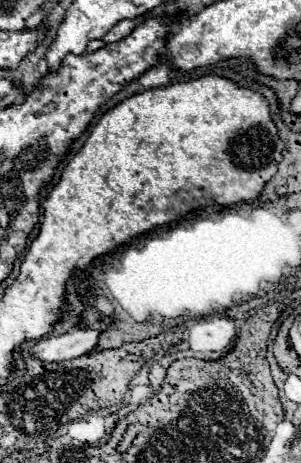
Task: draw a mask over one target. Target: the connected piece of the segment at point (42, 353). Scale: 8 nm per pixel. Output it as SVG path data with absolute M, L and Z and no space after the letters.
M78 327L64 335L48 335L34 343L32 357L44 363L54 363L54 361L64 361L64 359L86 355L96 345L98 335L100 331L78 329Z

